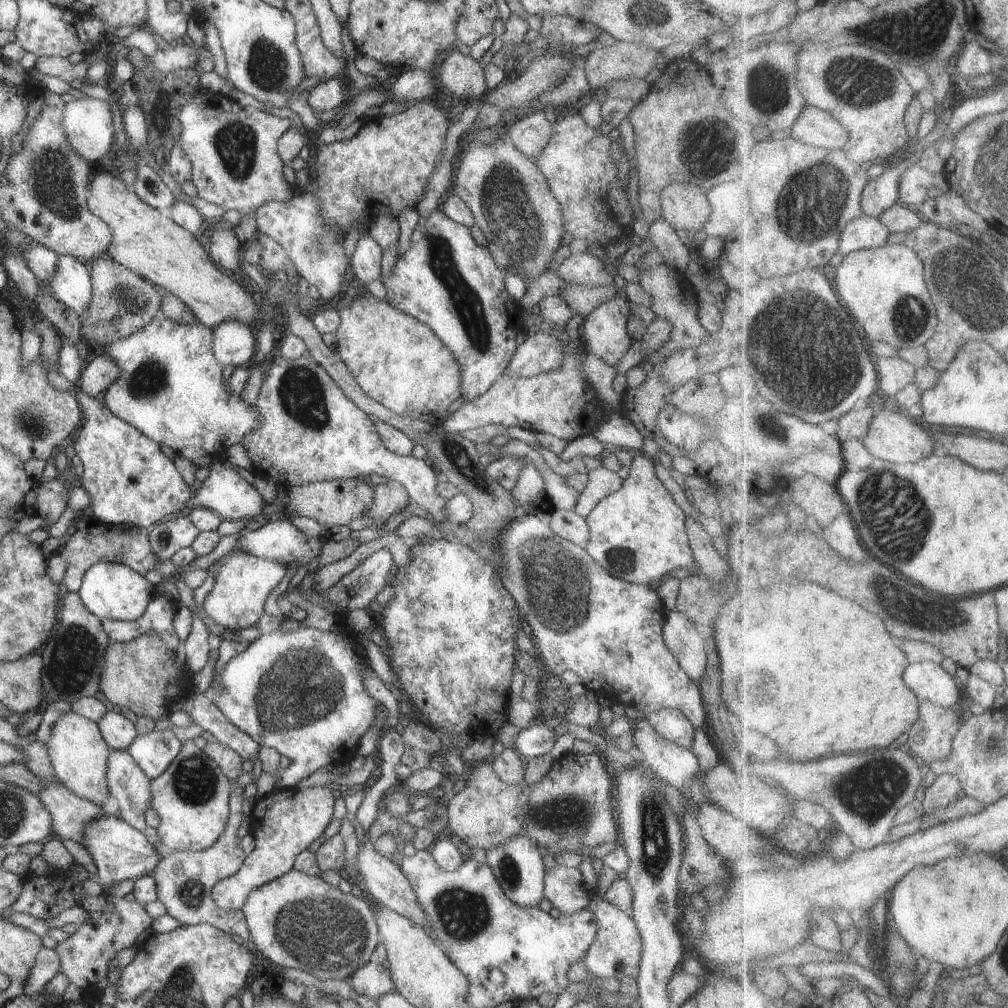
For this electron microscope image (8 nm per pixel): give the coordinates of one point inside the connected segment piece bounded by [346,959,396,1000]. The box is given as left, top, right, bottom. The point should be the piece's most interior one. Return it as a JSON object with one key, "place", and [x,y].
{"place":[373,980]}

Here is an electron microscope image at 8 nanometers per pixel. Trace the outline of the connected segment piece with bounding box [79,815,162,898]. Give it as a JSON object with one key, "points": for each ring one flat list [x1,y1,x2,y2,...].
{"points":[[102,815,88,821,84,825,79,843,90,853,97,868,96,877,99,878,99,884,111,898,110,888,114,884,151,874,157,862,162,858,151,838,115,815]]}

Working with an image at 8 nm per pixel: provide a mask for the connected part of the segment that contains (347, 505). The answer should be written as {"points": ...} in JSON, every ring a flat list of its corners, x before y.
{"points":[[348,479,322,482,309,482,300,486,291,486,288,493,289,501,285,505,290,514,299,514,308,517,320,524,324,524,328,530,332,526,344,526,352,520,358,520,368,512,372,506,373,486,376,485,366,479]]}

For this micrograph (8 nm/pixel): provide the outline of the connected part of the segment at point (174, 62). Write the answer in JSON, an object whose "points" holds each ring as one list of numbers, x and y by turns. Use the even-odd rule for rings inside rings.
{"points":[[171,43,163,45,150,58,154,68,158,68,162,72,198,67,198,52,196,48,185,44]]}

